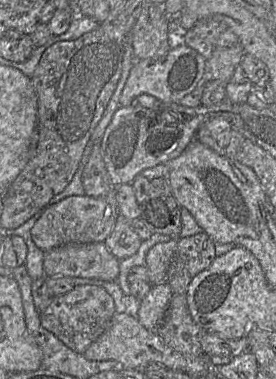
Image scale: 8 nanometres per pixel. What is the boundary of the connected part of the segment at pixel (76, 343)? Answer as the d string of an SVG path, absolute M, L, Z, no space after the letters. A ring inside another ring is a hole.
M82 285L64 295L53 297L48 308L41 314L41 325L71 350L83 354L105 332L115 314L114 301L103 288Z

